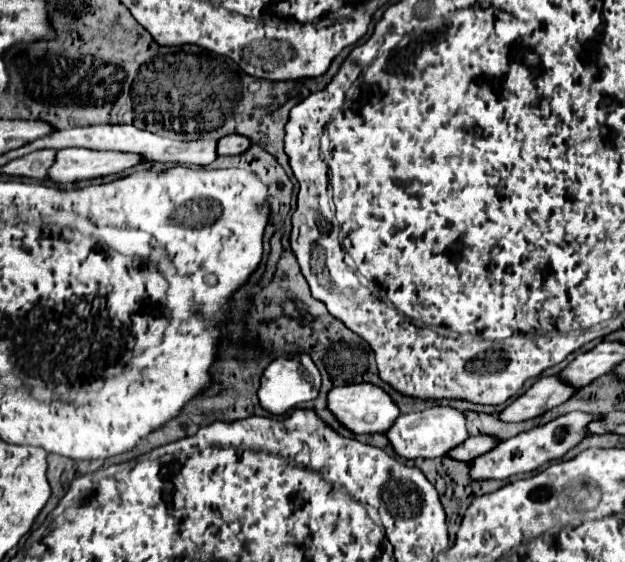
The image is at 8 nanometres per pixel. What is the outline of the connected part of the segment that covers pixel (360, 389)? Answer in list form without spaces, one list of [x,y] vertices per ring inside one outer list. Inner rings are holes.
[[[348,384],[340,388],[332,388],[326,396],[326,408],[334,414],[334,418],[352,434],[374,434],[384,432],[398,418],[398,408],[392,398],[374,384]]]

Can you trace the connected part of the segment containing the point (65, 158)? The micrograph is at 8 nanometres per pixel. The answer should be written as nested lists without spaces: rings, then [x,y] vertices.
[[[66,148],[56,152],[54,164],[48,170],[48,178],[56,184],[74,184],[82,180],[110,176],[136,164],[140,164],[140,158],[136,154]]]

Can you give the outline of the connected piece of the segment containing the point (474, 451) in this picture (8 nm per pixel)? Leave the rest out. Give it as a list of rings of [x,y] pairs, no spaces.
[[[470,436],[470,438],[466,438],[460,446],[452,448],[452,450],[448,452],[448,456],[450,456],[450,458],[456,458],[456,460],[460,460],[460,462],[470,462],[470,460],[474,460],[476,456],[480,456],[480,454],[492,450],[496,444],[498,444],[498,440],[496,440],[496,438],[490,438],[490,436]]]

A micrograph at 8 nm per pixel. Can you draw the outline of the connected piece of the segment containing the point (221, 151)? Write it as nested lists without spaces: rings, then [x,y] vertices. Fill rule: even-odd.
[[[230,134],[218,142],[216,152],[218,152],[218,156],[236,156],[236,154],[242,154],[244,150],[248,150],[248,146],[250,146],[250,140],[246,136]]]

